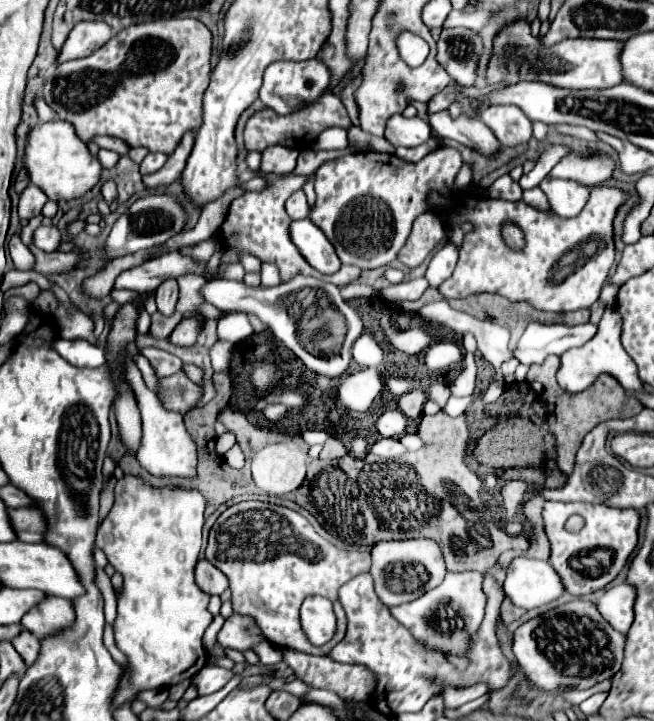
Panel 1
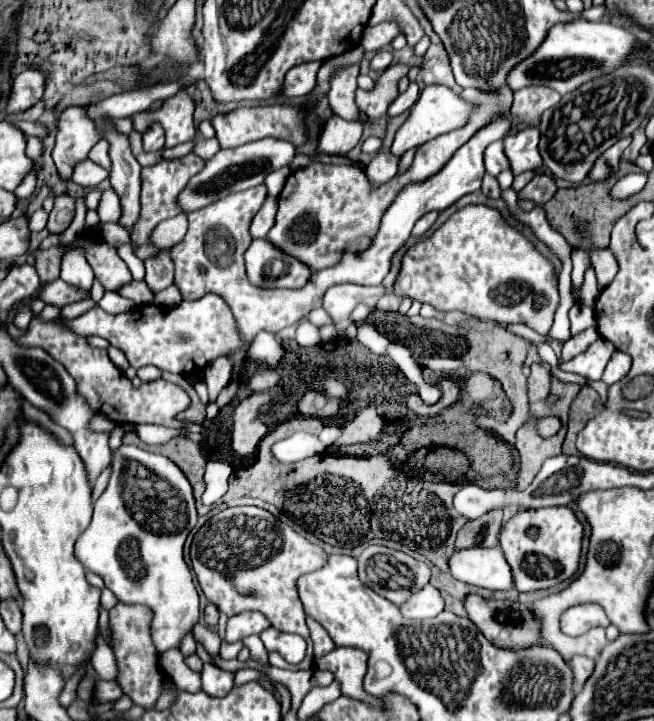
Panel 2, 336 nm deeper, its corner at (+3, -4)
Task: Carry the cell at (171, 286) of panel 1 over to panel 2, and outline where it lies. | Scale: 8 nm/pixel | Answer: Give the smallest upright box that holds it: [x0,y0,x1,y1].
[105,131,141,233]

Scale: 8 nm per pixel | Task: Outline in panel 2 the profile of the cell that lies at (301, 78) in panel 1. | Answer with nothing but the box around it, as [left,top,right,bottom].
[371,51,393,71]

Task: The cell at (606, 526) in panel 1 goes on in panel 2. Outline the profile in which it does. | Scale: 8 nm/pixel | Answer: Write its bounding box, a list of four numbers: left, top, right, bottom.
[499,507,583,593]

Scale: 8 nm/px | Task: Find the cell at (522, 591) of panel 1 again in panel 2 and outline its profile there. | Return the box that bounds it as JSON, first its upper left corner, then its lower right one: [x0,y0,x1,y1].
[449,547,515,591]

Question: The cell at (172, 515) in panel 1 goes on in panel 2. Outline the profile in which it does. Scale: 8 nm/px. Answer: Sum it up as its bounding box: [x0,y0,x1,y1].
[75,445,199,653]

